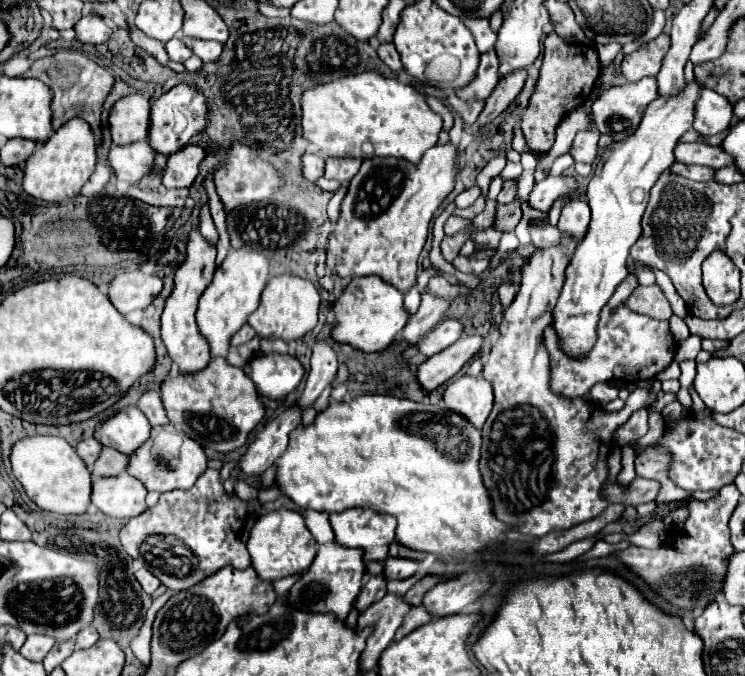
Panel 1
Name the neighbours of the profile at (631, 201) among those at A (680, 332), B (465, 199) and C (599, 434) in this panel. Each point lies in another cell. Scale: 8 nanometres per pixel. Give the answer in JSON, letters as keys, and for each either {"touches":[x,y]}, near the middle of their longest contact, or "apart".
{"A":"apart","B":"apart","C":{"touches":[563,283]}}

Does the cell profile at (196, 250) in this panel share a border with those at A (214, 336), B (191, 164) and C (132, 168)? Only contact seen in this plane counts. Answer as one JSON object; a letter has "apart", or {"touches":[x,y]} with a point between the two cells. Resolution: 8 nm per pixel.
{"A":{"touches":[196,312]},"B":"apart","C":"apart"}

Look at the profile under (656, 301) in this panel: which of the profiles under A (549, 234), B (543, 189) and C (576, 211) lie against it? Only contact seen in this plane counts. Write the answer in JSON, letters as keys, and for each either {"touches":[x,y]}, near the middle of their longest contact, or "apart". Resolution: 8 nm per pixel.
{"A":"apart","B":"apart","C":"apart"}

